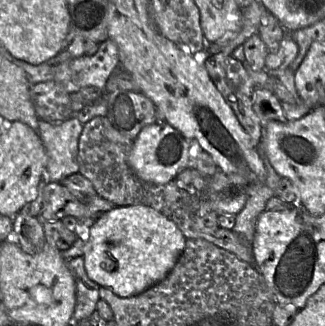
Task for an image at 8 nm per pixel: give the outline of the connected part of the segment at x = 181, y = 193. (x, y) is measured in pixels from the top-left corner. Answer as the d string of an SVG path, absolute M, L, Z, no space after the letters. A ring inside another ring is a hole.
M96 116L84 124L79 138L79 173L93 184L96 193L116 206L145 205L173 221L187 239L204 239L233 253L240 260L254 264L251 244L233 230L222 227L199 227L193 213L193 194L180 187L176 180L166 184L146 182L134 173L128 156L134 141L117 131L107 116Z

